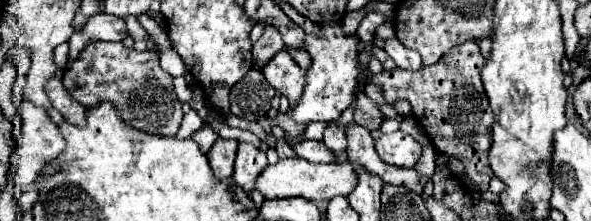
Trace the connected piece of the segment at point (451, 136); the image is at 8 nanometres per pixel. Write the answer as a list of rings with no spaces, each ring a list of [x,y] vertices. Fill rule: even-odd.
[[[465,42],[453,46],[433,66],[423,66],[417,72],[395,68],[395,70],[385,70],[381,74],[371,74],[369,78],[369,82],[375,82],[383,88],[383,96],[389,104],[393,104],[397,98],[405,98],[411,102],[415,122],[423,128],[423,132],[431,138],[431,142],[441,152],[463,162],[465,174],[469,174],[471,182],[481,192],[489,188],[489,180],[493,176],[493,170],[487,160],[491,148],[493,110],[489,106],[481,82],[483,66],[485,66],[485,58],[477,42]]]

